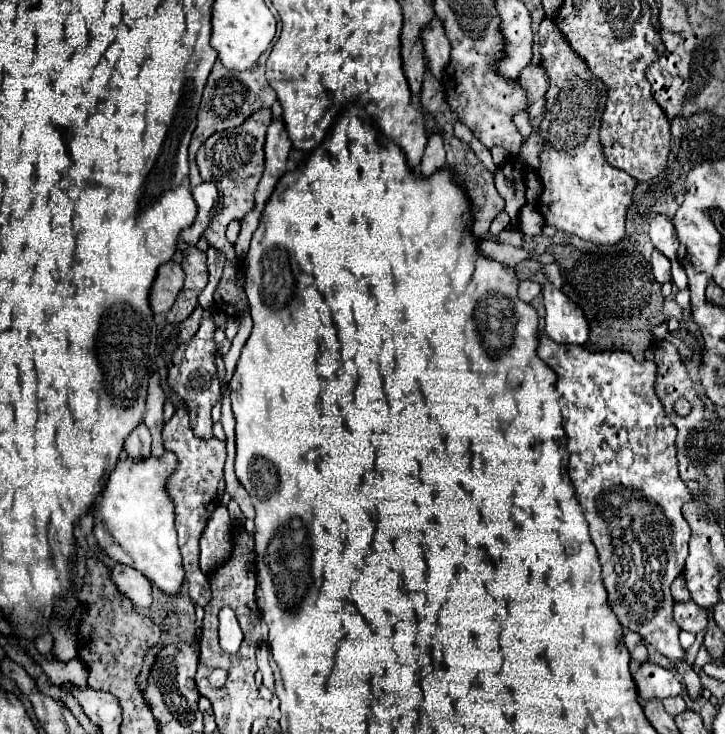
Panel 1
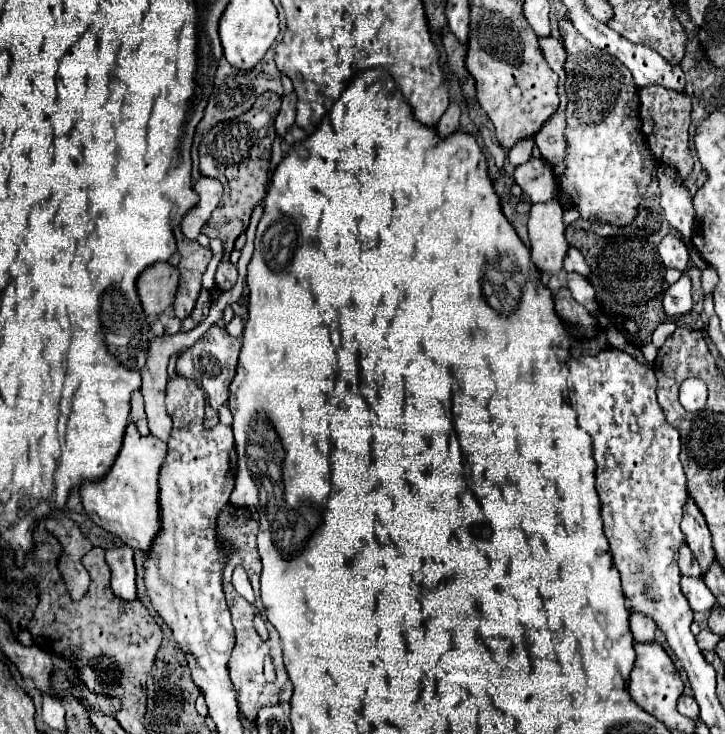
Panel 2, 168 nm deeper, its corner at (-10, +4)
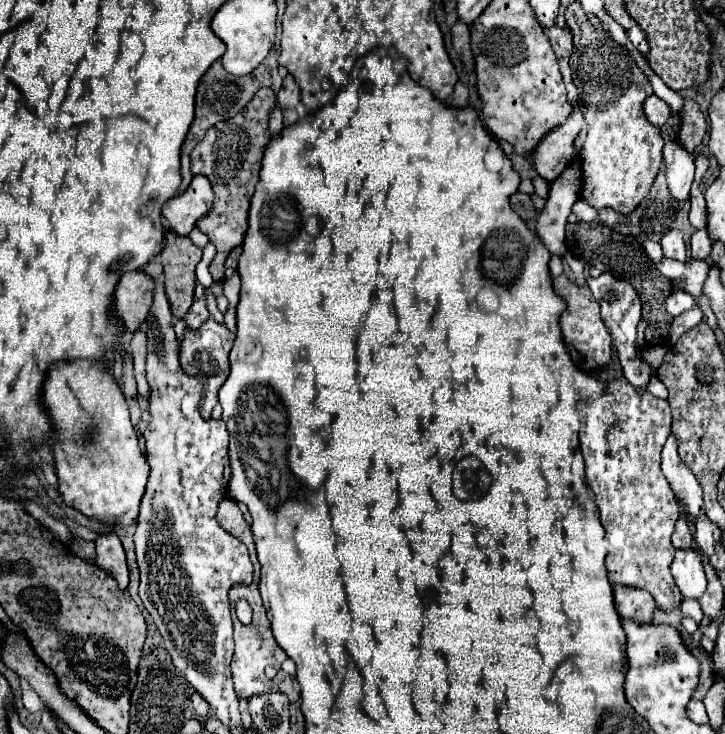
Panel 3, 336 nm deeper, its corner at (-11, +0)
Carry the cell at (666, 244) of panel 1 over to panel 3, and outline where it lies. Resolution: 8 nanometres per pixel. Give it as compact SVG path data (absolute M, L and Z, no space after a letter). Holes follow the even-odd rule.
M668 142L662 154L666 164L668 192L674 202L684 204L690 200L690 188L694 182L694 156L684 154L684 150L680 150L680 146L674 142Z

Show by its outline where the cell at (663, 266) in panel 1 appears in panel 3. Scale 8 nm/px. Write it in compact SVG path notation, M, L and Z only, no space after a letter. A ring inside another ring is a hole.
M680 230L666 232L662 236L662 250L664 250L666 258L684 262L686 260L686 246L684 246L684 240L682 240L682 232Z

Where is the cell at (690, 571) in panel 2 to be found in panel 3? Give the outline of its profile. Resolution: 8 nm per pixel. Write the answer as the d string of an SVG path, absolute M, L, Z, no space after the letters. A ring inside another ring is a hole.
M678 518L676 530L672 534L672 544L676 550L692 550L692 530L684 522L684 518Z

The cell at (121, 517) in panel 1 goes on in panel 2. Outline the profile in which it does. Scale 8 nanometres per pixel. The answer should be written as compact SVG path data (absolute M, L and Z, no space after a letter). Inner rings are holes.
M133 422L127 424L121 450L111 466L111 470L99 482L85 482L79 486L81 502L85 514L105 528L107 532L119 536L133 550L143 550L145 554L151 548L153 538L159 532L159 468L163 464L167 444L155 436L141 436Z

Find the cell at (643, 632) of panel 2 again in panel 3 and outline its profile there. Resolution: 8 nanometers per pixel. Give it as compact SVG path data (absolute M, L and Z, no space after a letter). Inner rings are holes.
M614 584L614 604L622 618L636 620L638 624L650 624L652 612L656 608L656 602L650 598L646 590L636 590L616 584Z

